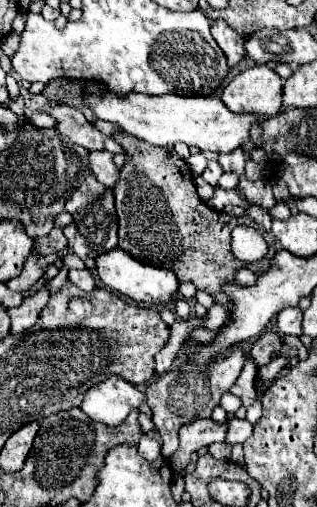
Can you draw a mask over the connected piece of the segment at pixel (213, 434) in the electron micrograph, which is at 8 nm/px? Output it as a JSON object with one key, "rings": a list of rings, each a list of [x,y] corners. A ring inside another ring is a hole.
{"rings":[[[209,418],[183,426],[179,430],[179,448],[171,456],[175,470],[183,470],[183,466],[189,464],[189,456],[199,448],[213,442],[225,442],[225,432],[227,432],[227,424],[217,424]]]}

